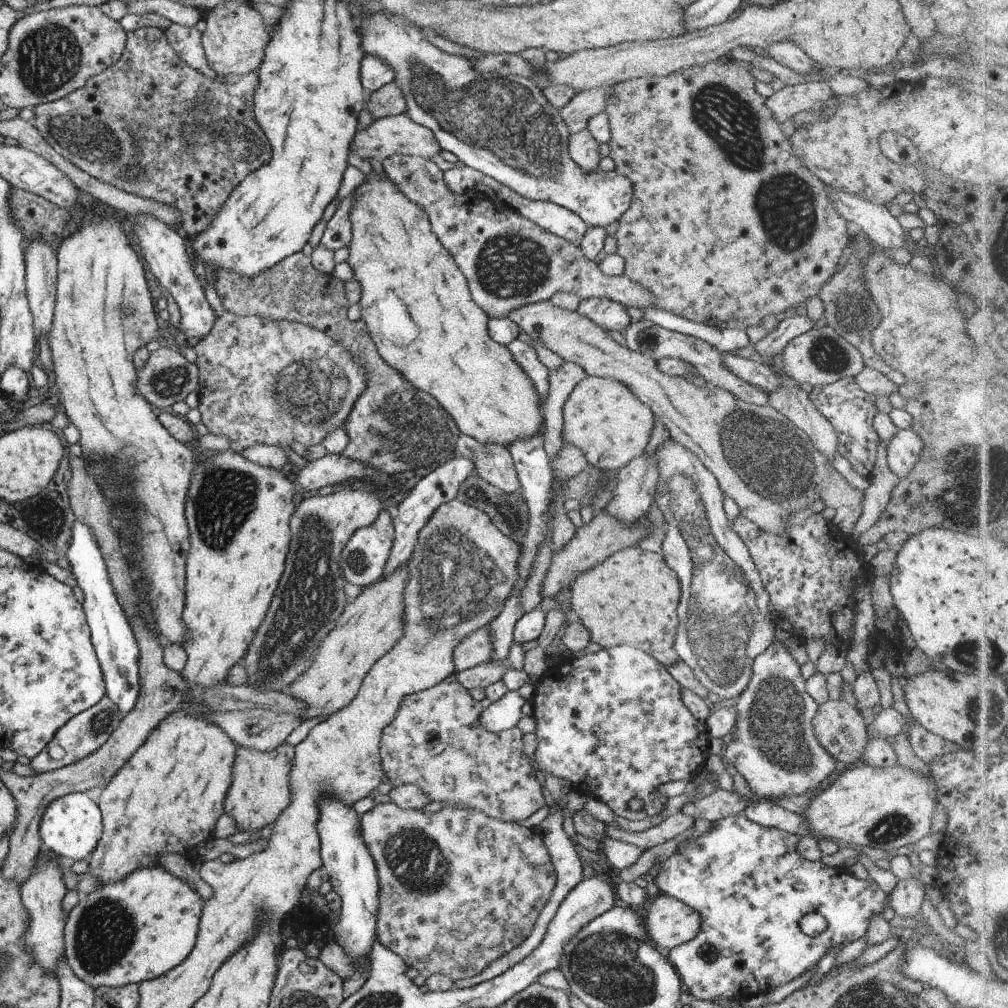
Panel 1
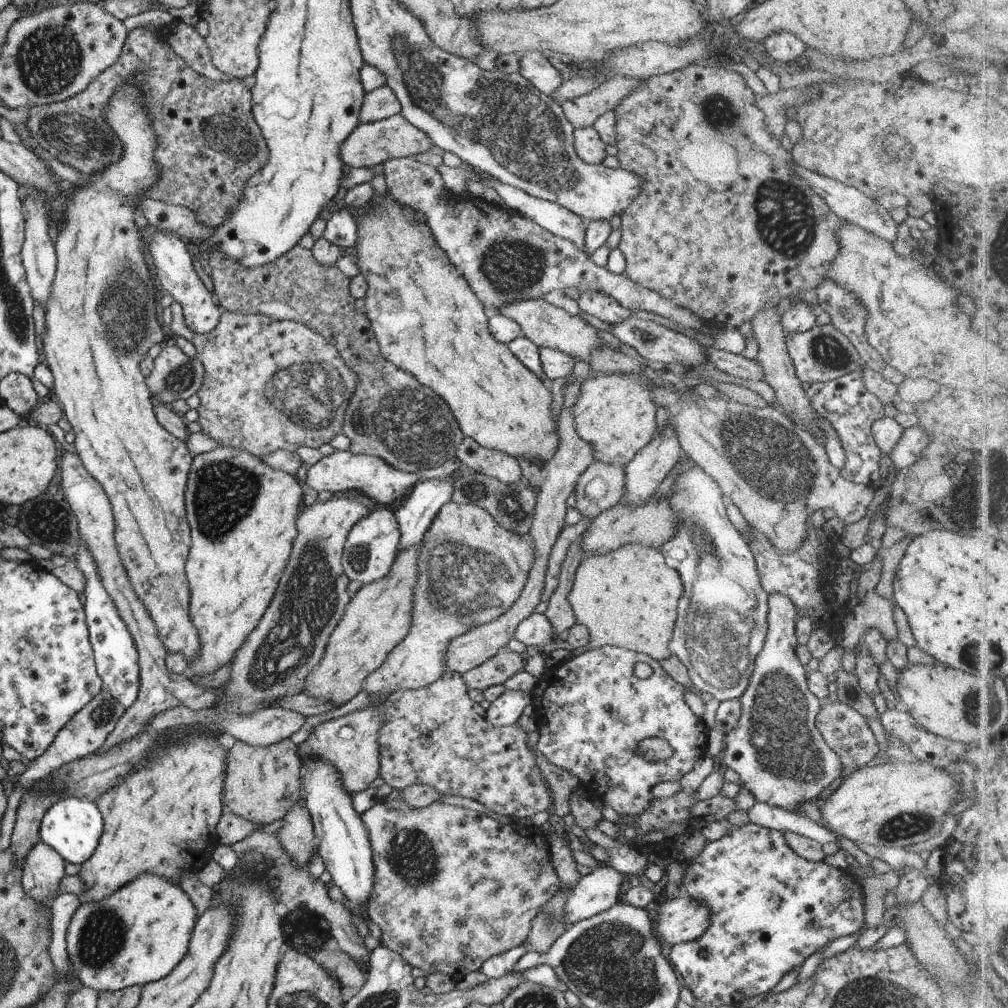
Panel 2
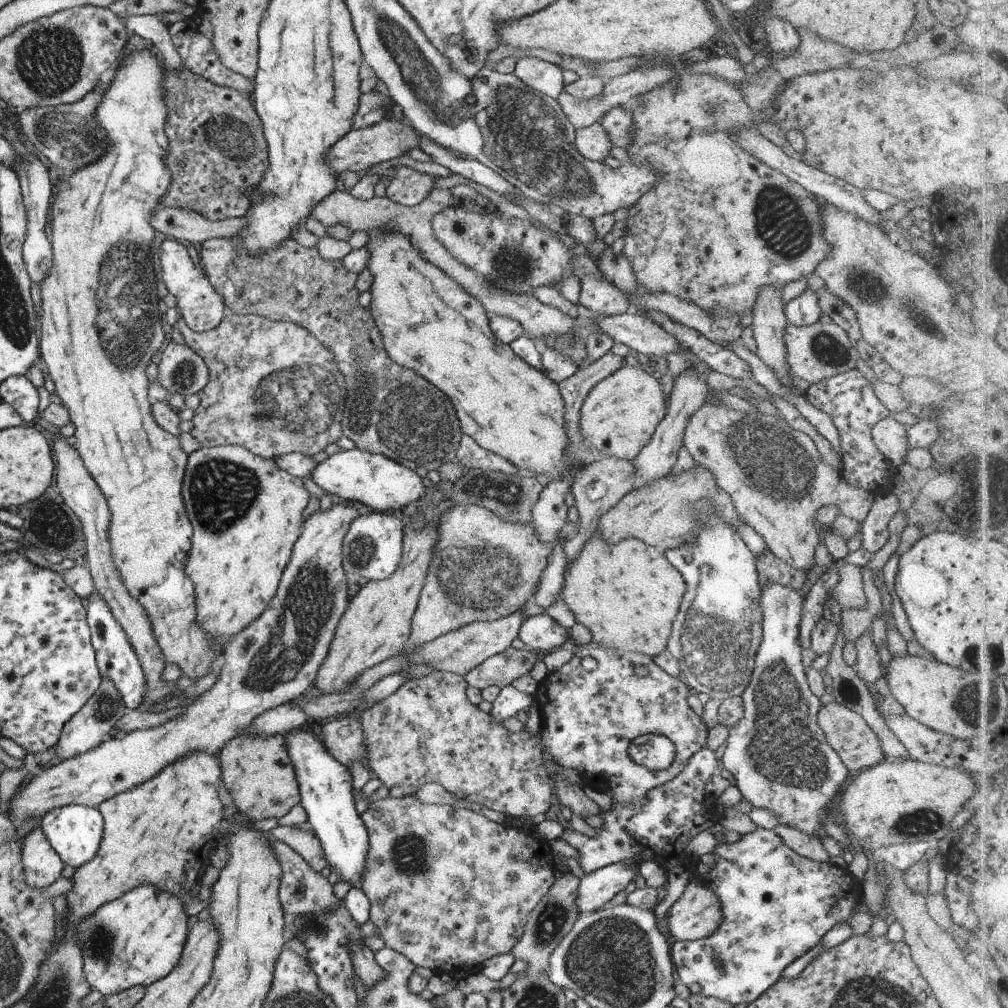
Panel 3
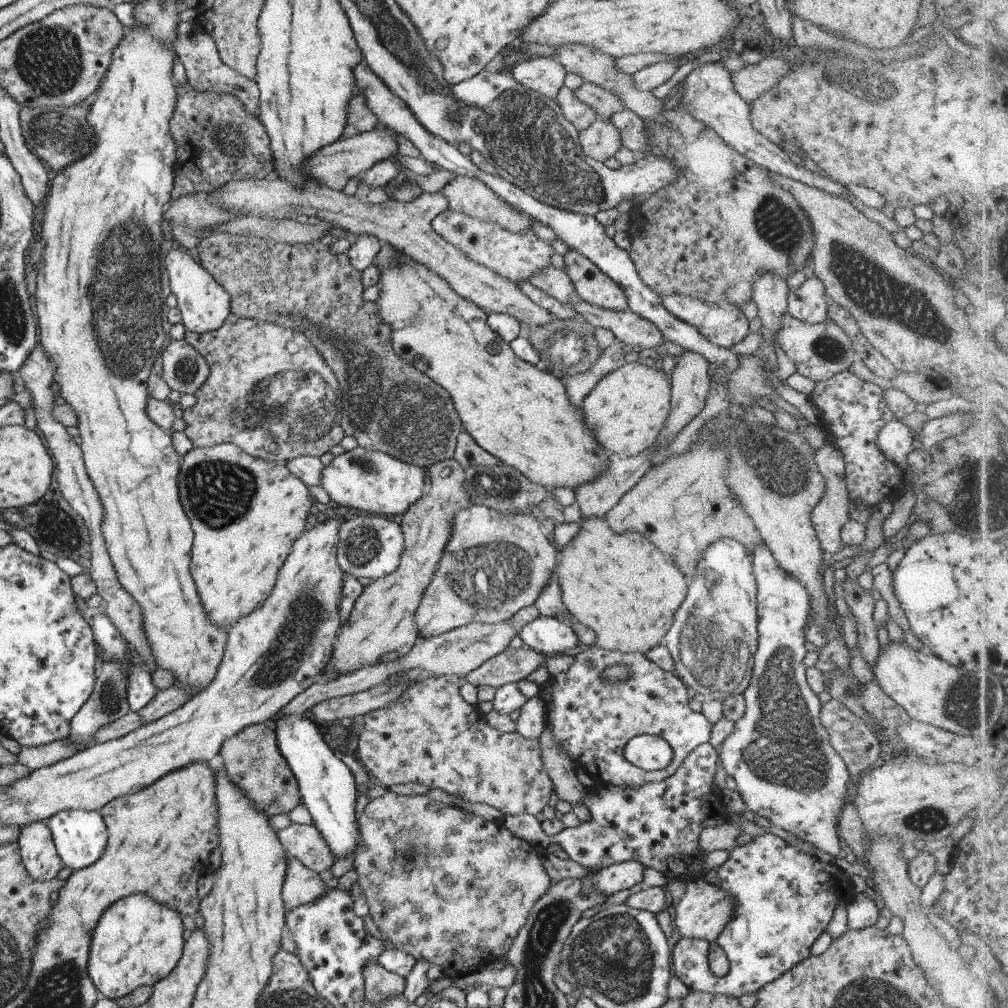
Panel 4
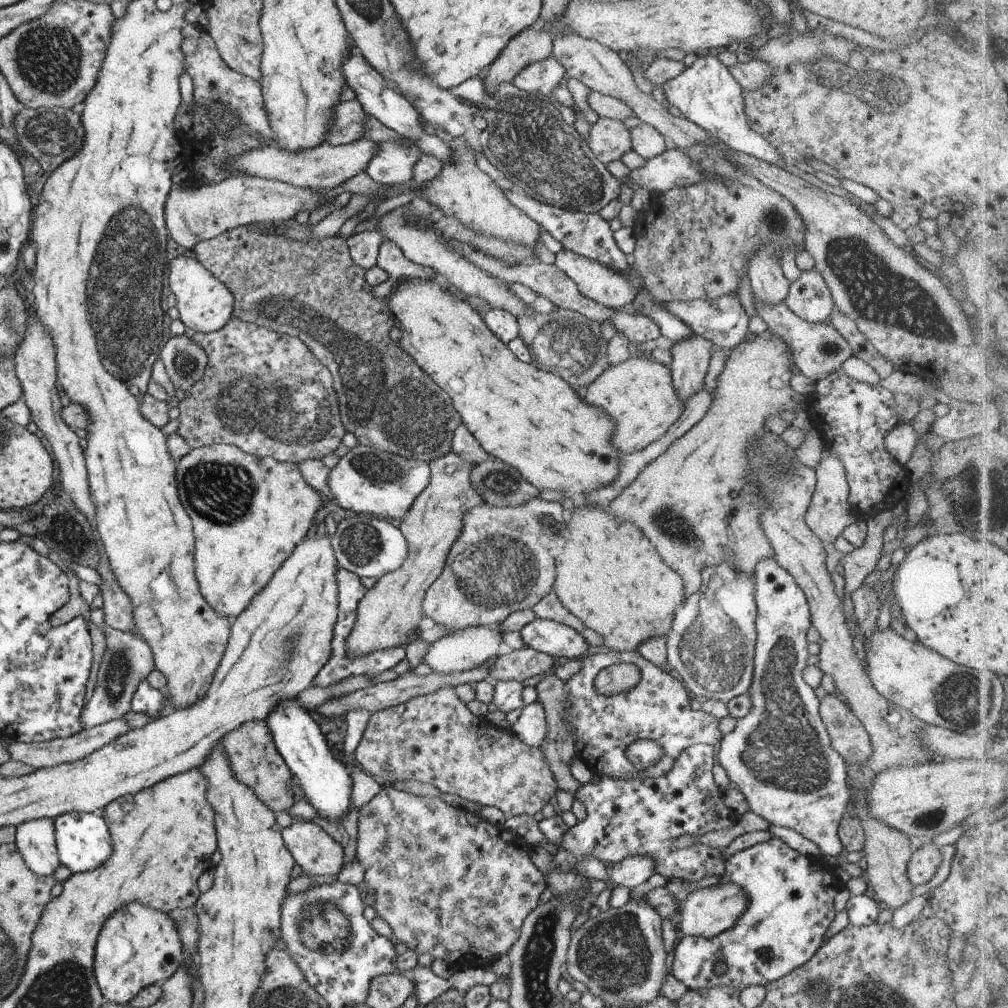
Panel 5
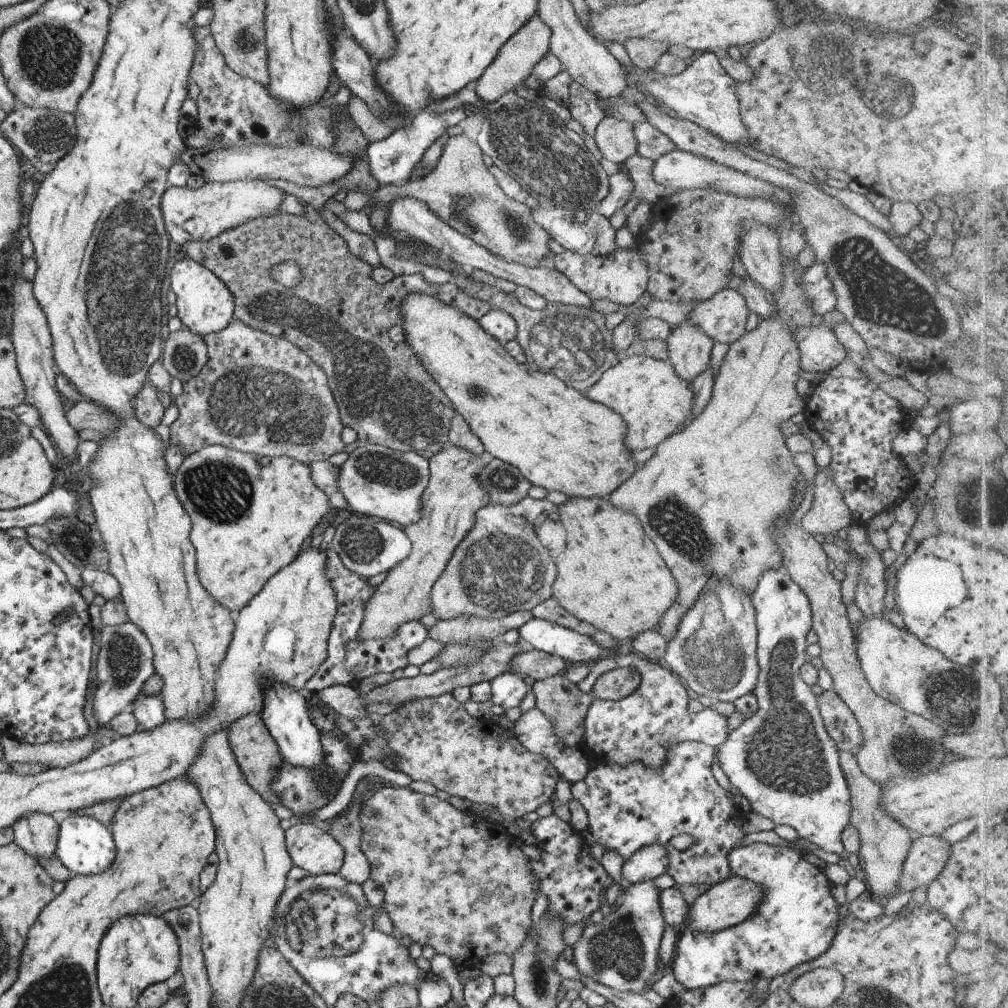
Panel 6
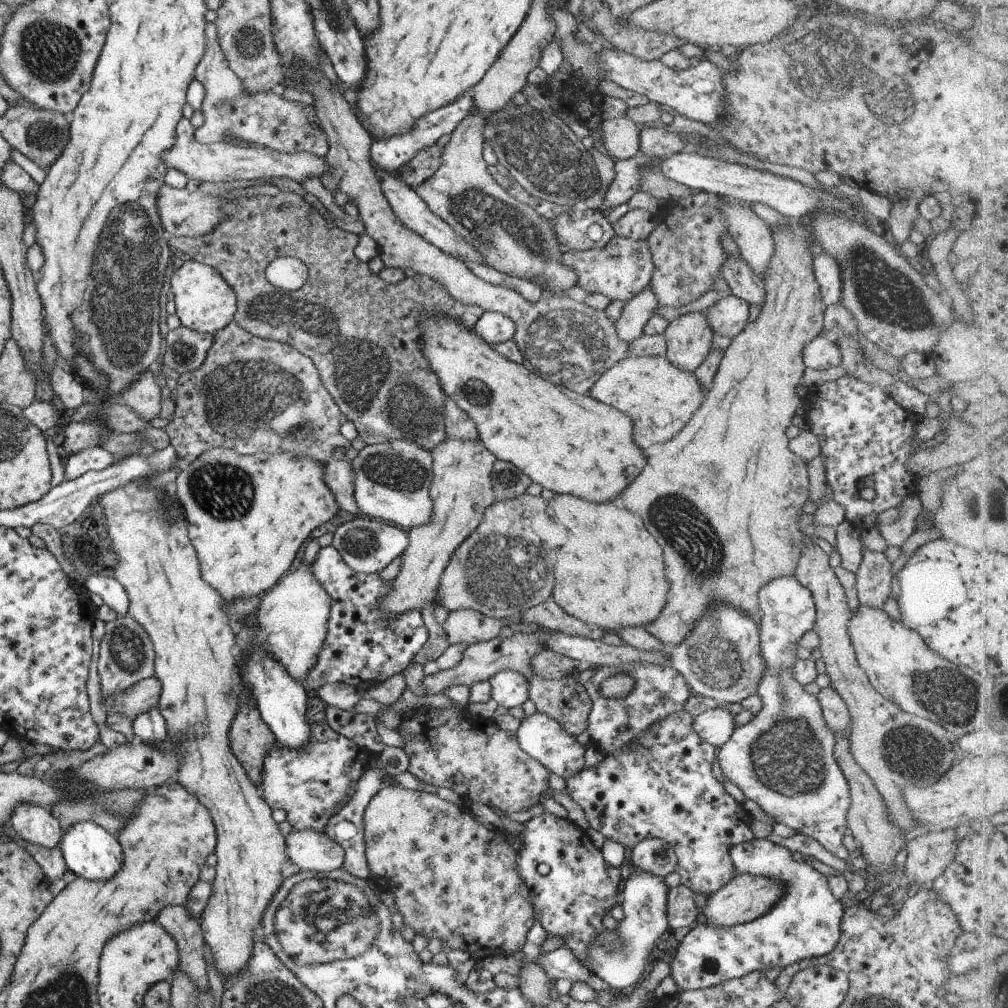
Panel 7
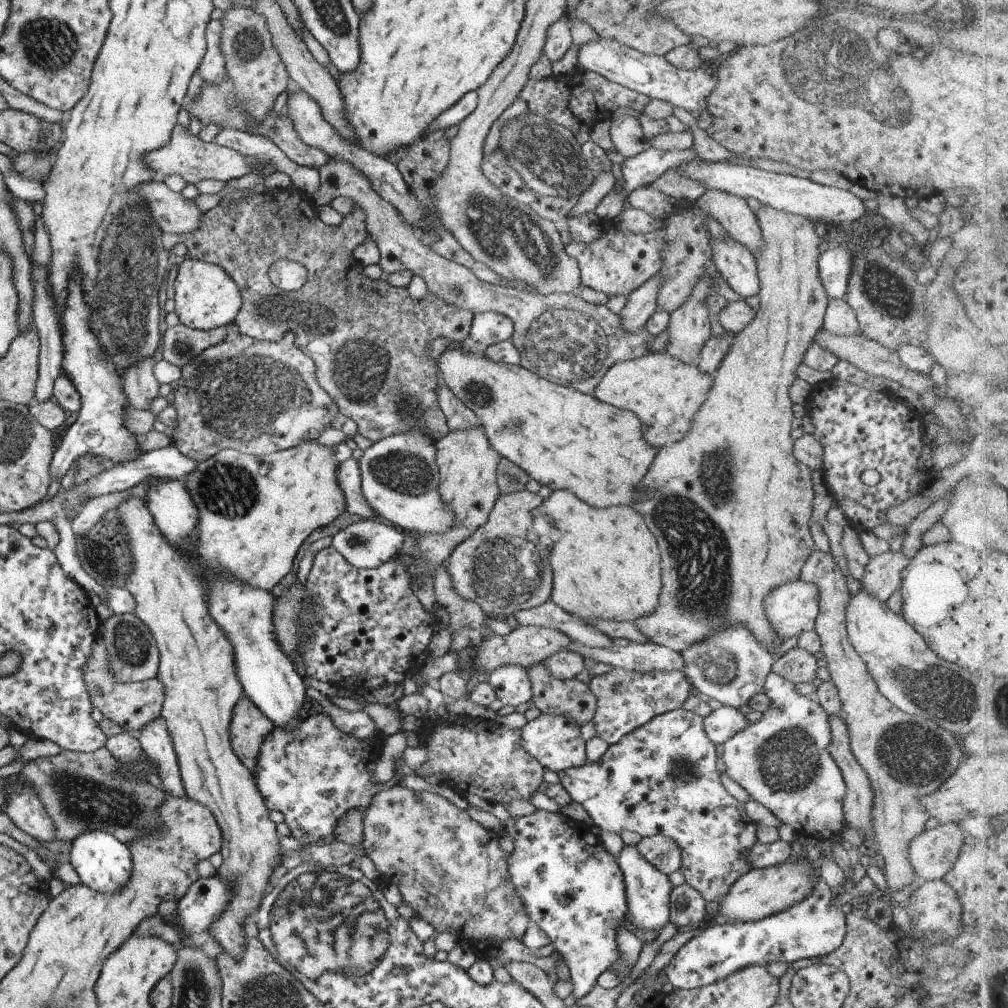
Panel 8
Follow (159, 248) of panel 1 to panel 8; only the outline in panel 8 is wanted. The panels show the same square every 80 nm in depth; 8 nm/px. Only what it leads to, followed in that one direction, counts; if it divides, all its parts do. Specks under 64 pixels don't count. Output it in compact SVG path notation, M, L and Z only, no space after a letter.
M184 256L178 264L174 285L174 313L179 322L190 329L208 331L234 322L242 305L240 292L232 278L216 264Z

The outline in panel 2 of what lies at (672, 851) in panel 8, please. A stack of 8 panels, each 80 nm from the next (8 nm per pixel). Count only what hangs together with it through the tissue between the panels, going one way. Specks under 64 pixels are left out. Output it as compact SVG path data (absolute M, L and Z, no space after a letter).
M599 864L588 874L580 876L570 890L564 906L564 917L569 926L574 922L599 914L615 904L622 877L623 875L609 864Z

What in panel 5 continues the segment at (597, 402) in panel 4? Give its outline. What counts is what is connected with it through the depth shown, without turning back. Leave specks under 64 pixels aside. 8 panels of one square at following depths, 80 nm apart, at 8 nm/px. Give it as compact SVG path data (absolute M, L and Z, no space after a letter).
M640 353L608 366L586 386L581 397L587 404L602 408L614 420L611 442L619 454L640 451L645 445L655 442L681 416L685 404L676 395L670 367Z

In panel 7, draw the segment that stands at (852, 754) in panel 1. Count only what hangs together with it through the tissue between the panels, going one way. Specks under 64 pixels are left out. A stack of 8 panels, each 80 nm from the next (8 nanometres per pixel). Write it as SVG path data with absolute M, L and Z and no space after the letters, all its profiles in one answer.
M830 685L820 688L816 694L823 720L833 736L848 735L849 715L845 703Z

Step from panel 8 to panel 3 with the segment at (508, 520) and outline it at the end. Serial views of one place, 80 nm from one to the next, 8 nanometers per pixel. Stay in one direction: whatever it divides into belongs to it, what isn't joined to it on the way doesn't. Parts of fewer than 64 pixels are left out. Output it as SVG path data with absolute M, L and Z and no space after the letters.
M454 504L437 519L436 529L437 546L432 551L432 561L418 596L408 641L399 655L406 655L416 646L473 621L494 621L519 610L535 594L547 557L553 548L553 544L545 544L545 541L538 539L531 521L505 522L489 509L477 504Z

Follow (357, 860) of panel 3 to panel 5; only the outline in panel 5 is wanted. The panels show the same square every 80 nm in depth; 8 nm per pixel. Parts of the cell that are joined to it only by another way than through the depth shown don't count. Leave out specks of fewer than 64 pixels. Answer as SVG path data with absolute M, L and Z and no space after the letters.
M295 698L285 699L272 706L264 723L277 752L298 780L306 802L317 810L317 817L342 819L350 801L352 780L346 765L333 757L318 724L309 717L307 709L299 706Z

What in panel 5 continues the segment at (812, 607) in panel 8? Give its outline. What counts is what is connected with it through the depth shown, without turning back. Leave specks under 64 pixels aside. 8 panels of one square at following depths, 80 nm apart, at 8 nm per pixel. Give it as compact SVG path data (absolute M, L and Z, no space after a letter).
M763 559L755 565L752 583L756 606L756 641L752 658L752 681L745 692L752 705L743 718L736 720L733 730L718 742L716 762L745 797L749 811L761 816L769 824L798 832L817 846L820 858L829 861L843 852L837 837L837 826L849 800L848 776L845 760L831 748L828 732L820 719L820 702L813 694L813 689L802 679L801 671L809 655L805 649L808 643L805 632L810 626L808 604L793 577L773 559Z

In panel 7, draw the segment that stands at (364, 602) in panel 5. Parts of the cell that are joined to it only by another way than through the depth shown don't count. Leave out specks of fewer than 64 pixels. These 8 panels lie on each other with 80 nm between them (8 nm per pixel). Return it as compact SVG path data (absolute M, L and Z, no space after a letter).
M445 438L430 450L432 462L432 479L429 487L432 500L431 520L406 532L408 538L407 548L402 554L402 565L399 574L390 580L390 592L382 596L378 609L384 617L401 614L408 610L421 610L427 602L434 602L438 580L453 551L465 538L475 530L482 520L482 513L494 502L494 492L490 483L490 472L495 456L491 454L483 443L477 439Z

